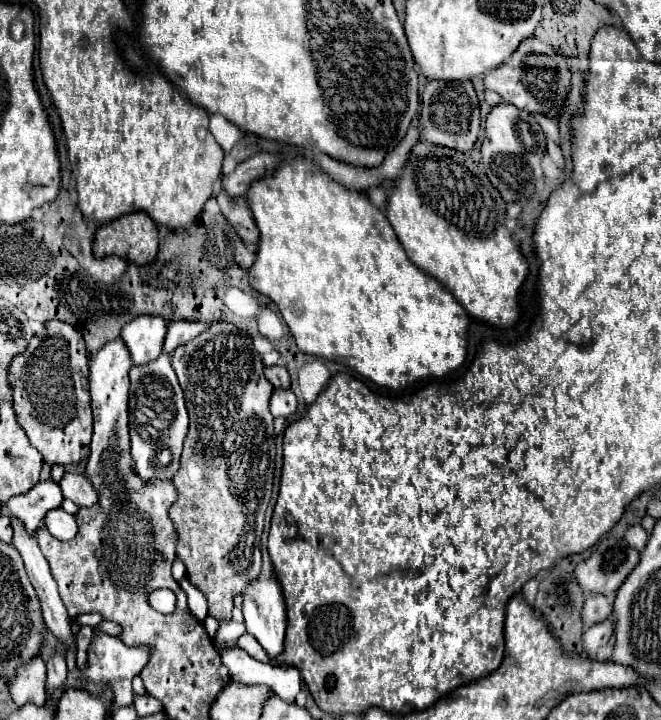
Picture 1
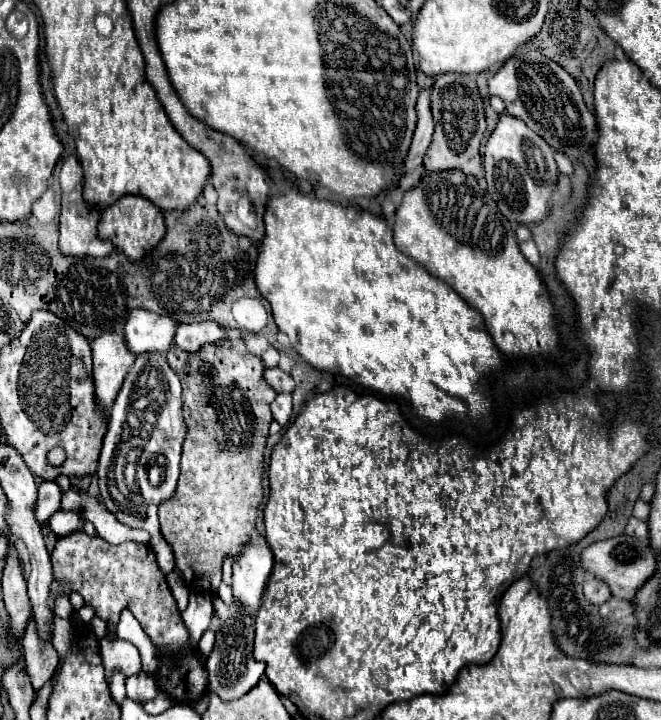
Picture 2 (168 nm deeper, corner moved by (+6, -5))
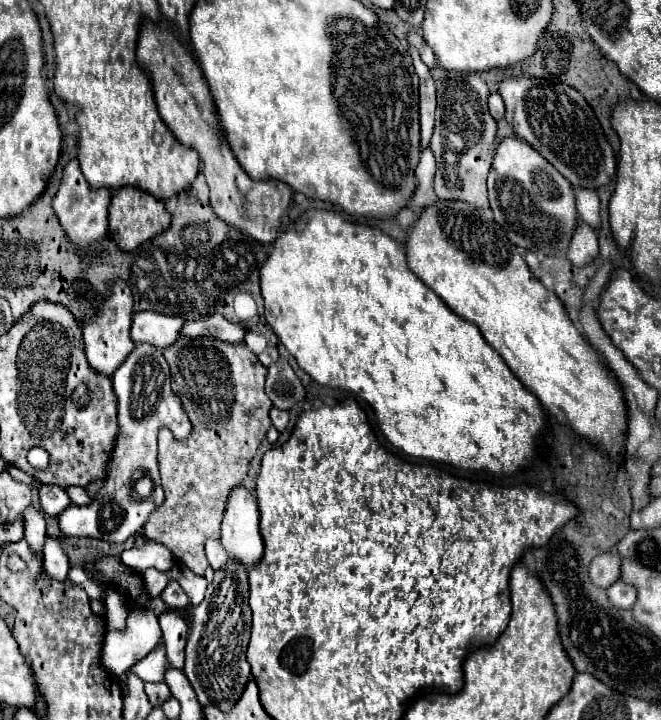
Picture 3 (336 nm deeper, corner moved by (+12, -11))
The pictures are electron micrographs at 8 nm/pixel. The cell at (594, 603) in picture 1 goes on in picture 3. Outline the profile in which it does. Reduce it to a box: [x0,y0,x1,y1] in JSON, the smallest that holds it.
[590,550,622,588]

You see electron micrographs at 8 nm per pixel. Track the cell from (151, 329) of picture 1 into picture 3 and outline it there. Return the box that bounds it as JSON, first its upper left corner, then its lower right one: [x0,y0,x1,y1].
[132,310,182,348]

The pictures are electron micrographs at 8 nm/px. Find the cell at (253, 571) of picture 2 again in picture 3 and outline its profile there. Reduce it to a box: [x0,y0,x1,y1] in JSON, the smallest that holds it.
[220,482,264,568]

